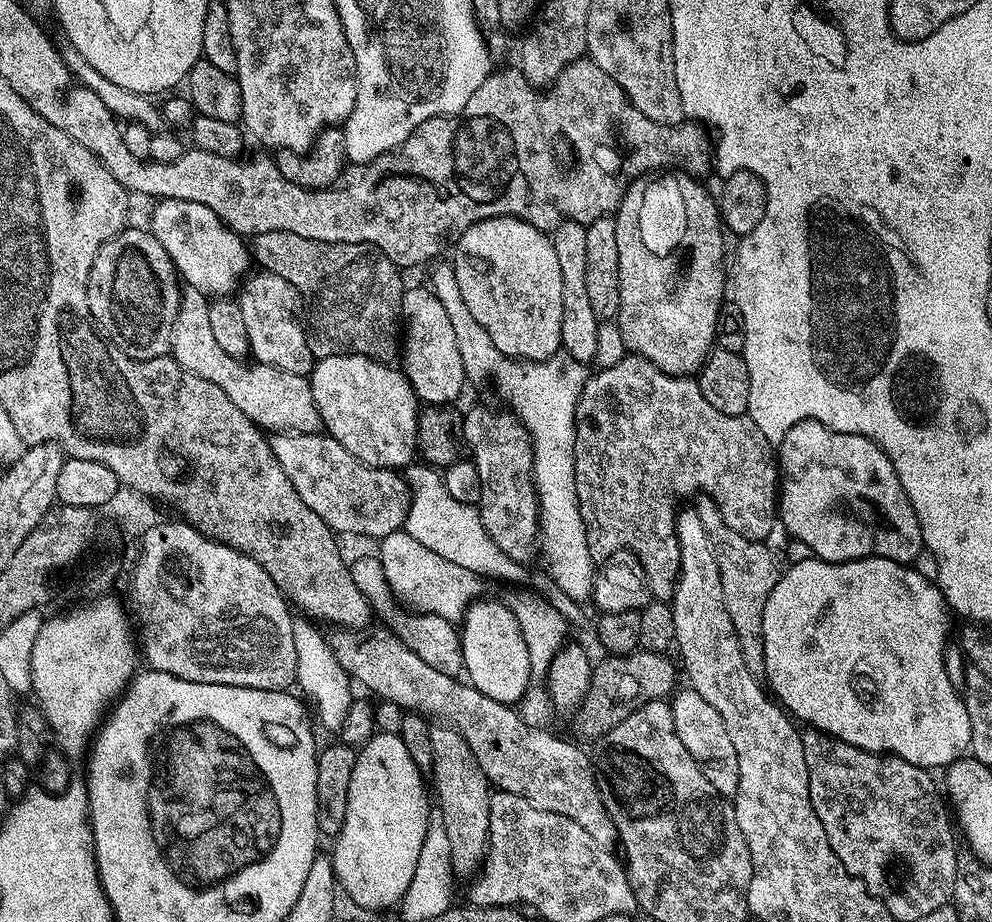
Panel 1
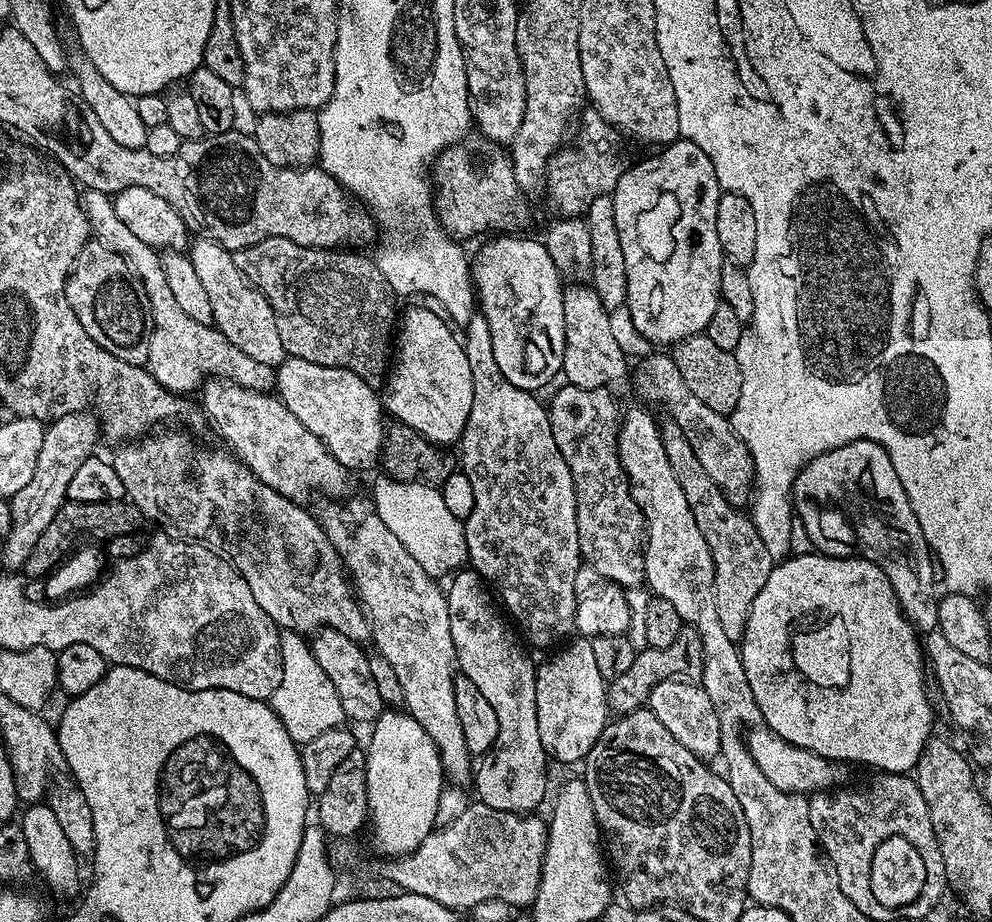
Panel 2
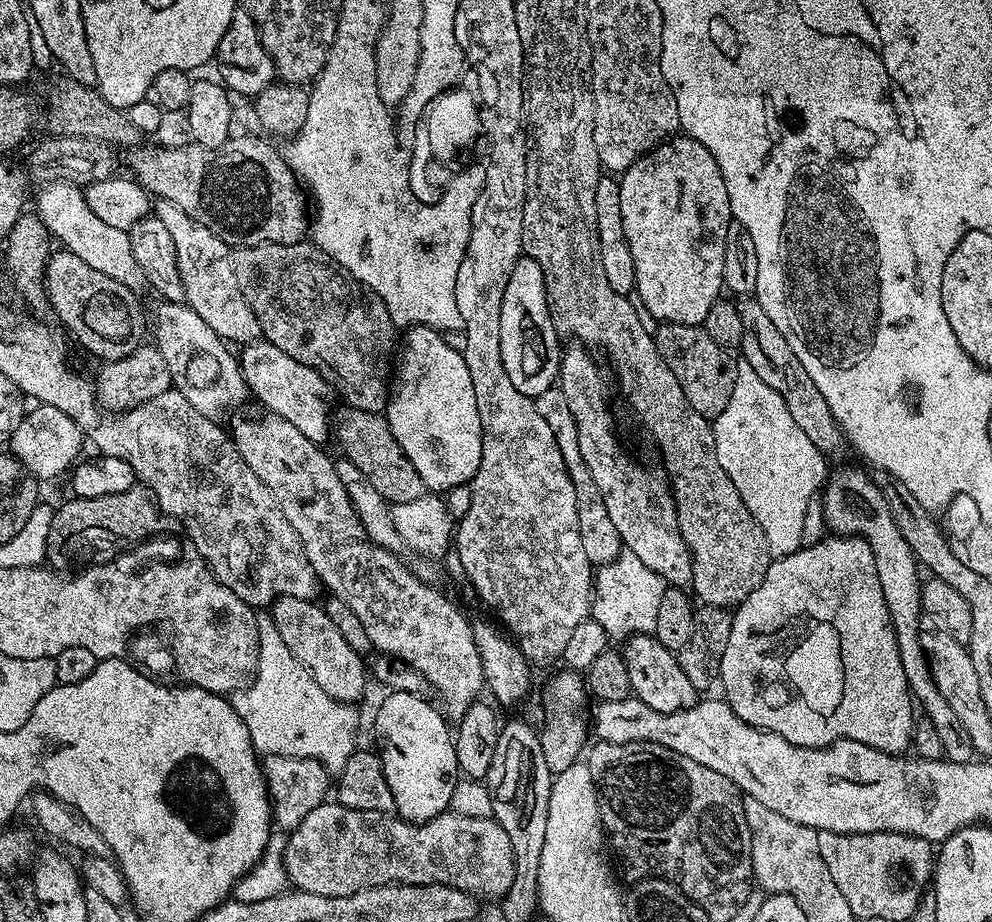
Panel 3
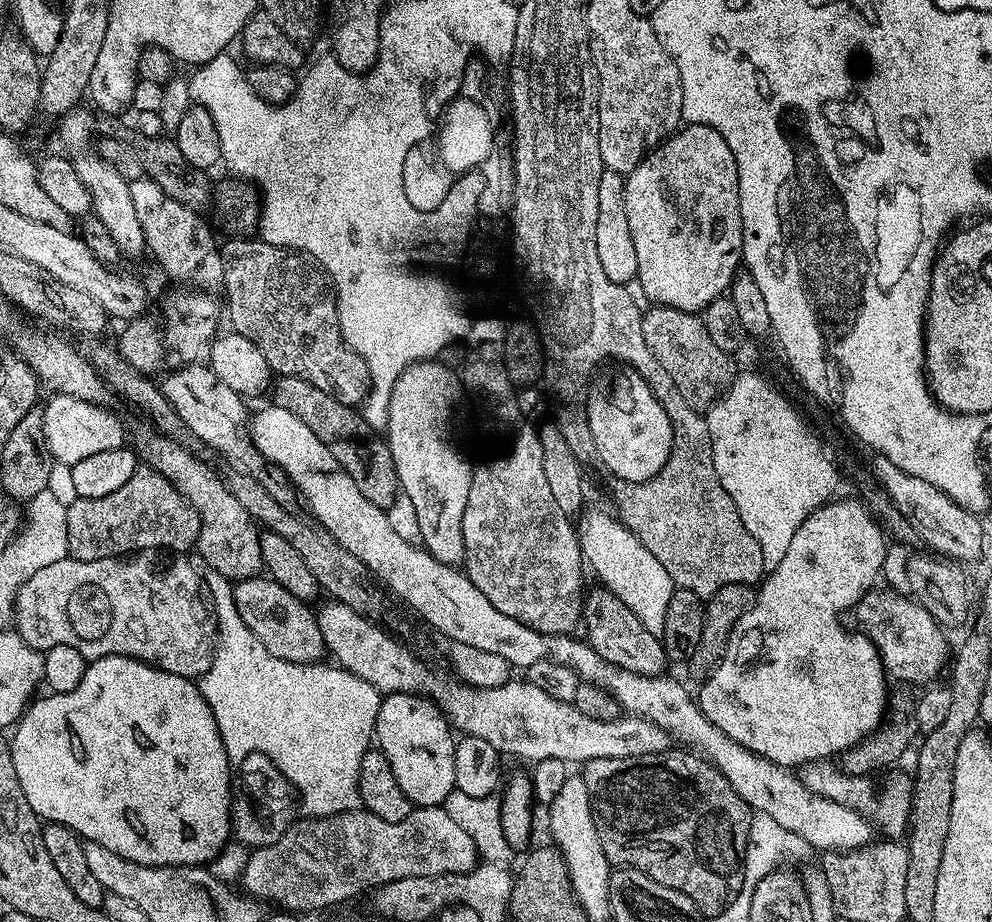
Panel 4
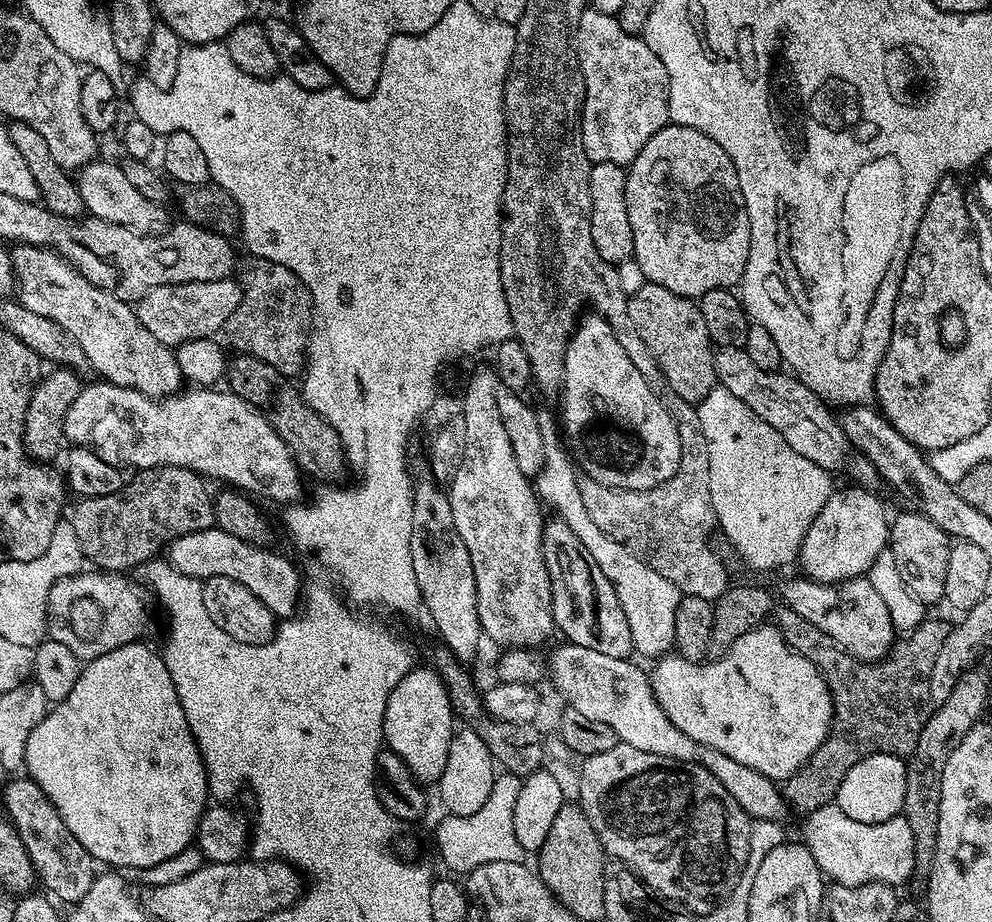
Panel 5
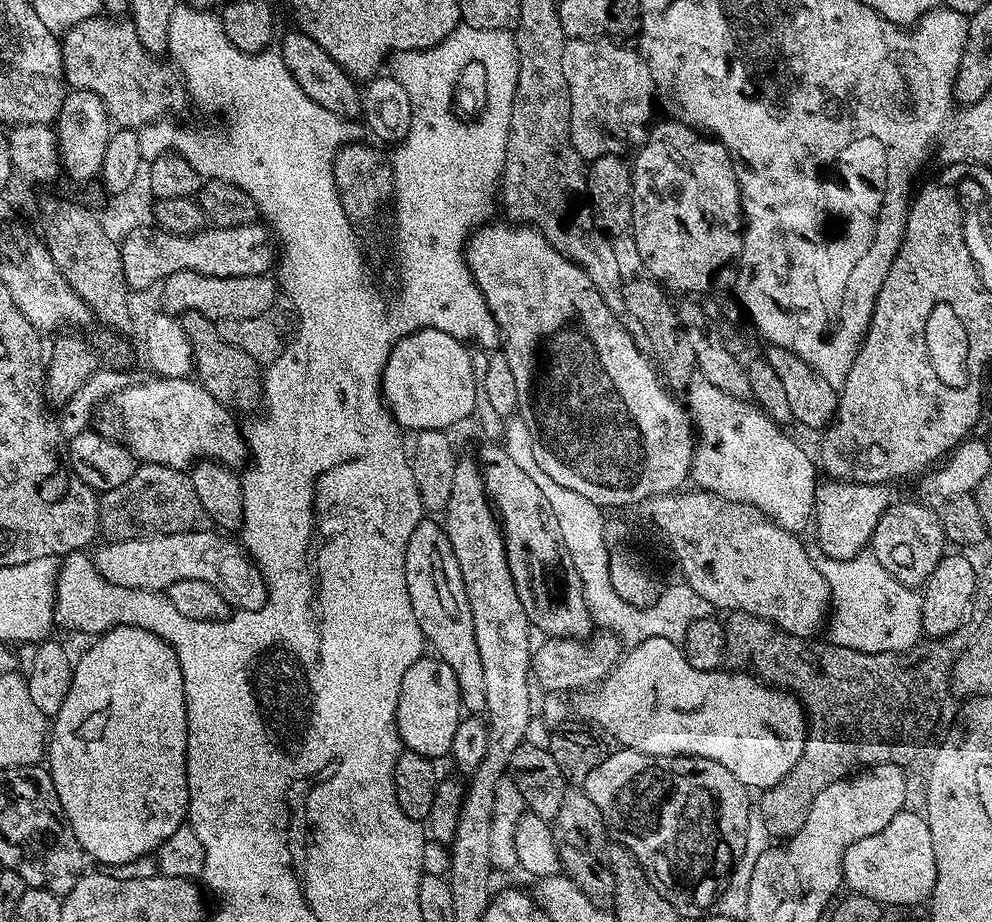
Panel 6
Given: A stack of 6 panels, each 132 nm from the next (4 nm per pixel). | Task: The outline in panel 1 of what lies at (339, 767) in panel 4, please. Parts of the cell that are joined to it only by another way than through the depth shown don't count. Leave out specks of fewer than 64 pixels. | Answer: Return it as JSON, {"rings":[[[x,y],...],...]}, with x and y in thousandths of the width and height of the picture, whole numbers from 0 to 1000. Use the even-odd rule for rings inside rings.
{"rings":[[[295,671],[294,678],[296,679],[296,705],[298,706],[297,745],[303,746],[301,749],[304,752],[305,758],[313,765],[321,785],[321,780],[323,780],[325,789],[341,792],[345,787],[345,783],[349,783],[349,770],[353,770],[357,758],[356,739],[353,736],[351,728],[341,718],[328,689],[324,689],[311,671]]]}

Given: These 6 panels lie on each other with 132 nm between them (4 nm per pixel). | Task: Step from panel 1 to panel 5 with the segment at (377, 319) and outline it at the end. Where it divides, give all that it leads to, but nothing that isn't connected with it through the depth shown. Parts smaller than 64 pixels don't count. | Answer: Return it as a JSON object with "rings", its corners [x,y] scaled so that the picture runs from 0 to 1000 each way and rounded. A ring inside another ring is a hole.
{"rings":[[[263,278],[250,280],[247,286],[245,283],[240,295],[240,307],[243,315],[240,336],[236,336],[236,341],[232,341],[232,345],[226,350],[225,363],[230,363],[230,369],[238,376],[239,383],[267,390],[269,395],[276,397],[276,401],[282,403],[283,409],[301,409],[308,398],[310,367],[315,358],[315,320],[313,315],[300,302],[300,297],[288,293],[288,289],[280,289]]]}

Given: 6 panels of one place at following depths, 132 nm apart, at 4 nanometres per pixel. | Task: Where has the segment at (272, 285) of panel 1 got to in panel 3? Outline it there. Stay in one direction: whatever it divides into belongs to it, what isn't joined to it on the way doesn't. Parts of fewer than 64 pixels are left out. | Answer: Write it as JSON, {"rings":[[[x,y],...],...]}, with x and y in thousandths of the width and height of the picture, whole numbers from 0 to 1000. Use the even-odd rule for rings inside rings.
{"rings":[[[158,216],[155,232],[165,242],[167,249],[171,249],[171,258],[175,258],[179,297],[183,302],[185,325],[190,333],[194,334],[196,341],[200,341],[200,345],[204,345],[204,349],[208,349],[208,354],[212,354],[212,358],[216,358],[216,362],[223,364],[227,371],[245,375],[256,373],[263,368],[260,345],[256,336],[252,336],[248,323],[244,323],[238,309],[231,266],[226,265],[224,258],[220,258],[220,254],[208,249],[208,245],[196,241],[192,232],[179,228],[175,219]]]}

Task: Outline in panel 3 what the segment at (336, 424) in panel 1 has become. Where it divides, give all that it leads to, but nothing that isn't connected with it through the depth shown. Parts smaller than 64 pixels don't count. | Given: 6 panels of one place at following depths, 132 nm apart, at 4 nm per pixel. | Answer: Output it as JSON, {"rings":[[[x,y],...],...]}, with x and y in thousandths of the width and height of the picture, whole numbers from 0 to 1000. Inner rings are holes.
{"rings":[[[265,367],[256,373],[245,374],[243,382],[246,383],[241,383],[240,392],[246,412],[250,415],[251,426],[255,431],[259,430],[269,446],[304,466],[304,471],[308,471],[308,475],[318,482],[326,483],[327,476],[333,473],[333,447],[331,451],[331,438],[323,431],[331,425],[330,414],[322,408],[324,405],[292,388],[288,380],[280,380],[280,375]]]}

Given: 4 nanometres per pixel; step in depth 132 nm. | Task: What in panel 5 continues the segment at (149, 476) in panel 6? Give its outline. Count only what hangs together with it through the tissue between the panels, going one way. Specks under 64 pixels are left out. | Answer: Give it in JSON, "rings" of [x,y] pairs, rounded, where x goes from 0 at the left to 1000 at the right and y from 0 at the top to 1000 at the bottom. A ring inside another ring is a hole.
{"rings":[[[170,503],[158,508],[143,508],[134,516],[137,517],[134,521],[132,517],[123,527],[123,531],[115,536],[78,541],[73,560],[71,555],[71,566],[75,570],[75,579],[79,579],[79,592],[83,592],[86,608],[98,617],[118,623],[132,621],[148,607],[160,604],[173,587],[217,569],[218,559],[214,548],[216,538],[213,533],[210,535],[211,526],[207,517],[190,508]]]}

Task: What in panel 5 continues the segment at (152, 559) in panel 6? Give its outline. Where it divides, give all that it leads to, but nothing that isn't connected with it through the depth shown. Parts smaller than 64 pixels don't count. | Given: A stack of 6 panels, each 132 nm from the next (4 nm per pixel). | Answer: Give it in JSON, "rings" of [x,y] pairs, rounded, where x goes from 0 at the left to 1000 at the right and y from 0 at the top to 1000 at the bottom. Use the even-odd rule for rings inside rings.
{"rings":[[[217,570],[188,579],[173,587],[167,595],[167,607],[185,624],[199,627],[227,625],[236,631],[244,631],[252,644],[256,644],[269,657],[279,670],[290,670],[299,663],[304,651],[304,625],[286,603],[278,599],[269,599],[266,592],[249,590],[236,579],[228,579]]]}

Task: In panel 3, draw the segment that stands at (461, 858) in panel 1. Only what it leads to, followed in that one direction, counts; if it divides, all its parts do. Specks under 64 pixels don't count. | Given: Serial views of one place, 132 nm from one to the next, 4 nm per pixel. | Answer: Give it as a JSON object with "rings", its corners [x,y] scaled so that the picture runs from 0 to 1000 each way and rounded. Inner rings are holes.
{"rings":[[[269,445],[263,451],[238,451],[232,463],[232,476],[238,490],[260,514],[260,518],[276,536],[276,544],[288,557],[288,566],[296,570],[296,579],[304,584],[304,597],[308,597],[308,605],[313,605],[313,614],[317,614],[317,623],[324,634],[334,645],[345,649],[358,668],[365,675],[369,689],[373,692],[376,704],[388,713],[402,716],[411,725],[416,725],[423,732],[424,739],[431,742],[444,754],[443,767],[453,782],[463,783],[476,764],[481,762],[480,755],[489,749],[486,714],[482,709],[482,701],[478,696],[476,677],[471,672],[446,643],[434,638],[427,629],[422,629],[398,599],[382,594],[372,586],[367,577],[365,566],[357,553],[351,539],[349,527],[341,518],[339,503],[328,492],[324,483],[318,482],[304,466],[292,462],[283,451]]]}

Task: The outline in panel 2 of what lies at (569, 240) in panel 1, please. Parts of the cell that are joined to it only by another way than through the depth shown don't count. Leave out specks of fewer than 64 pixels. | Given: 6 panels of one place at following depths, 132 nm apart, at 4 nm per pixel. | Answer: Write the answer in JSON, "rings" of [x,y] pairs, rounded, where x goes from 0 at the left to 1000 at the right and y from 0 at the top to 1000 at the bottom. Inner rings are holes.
{"rings":[[[592,307],[576,308],[569,313],[569,398],[567,408],[572,415],[588,421],[616,422],[634,411],[634,392],[615,358],[615,338],[607,332],[607,323]]]}

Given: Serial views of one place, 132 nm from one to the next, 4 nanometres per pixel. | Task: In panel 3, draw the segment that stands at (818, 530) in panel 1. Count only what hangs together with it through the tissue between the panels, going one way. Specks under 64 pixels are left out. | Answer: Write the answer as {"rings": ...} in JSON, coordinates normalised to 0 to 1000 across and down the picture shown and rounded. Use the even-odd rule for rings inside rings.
{"rings":[[[847,508],[834,517],[829,530],[829,542],[831,538],[831,564],[836,568],[838,576],[845,581],[867,581],[875,589],[877,597],[881,597],[881,614],[885,614],[885,631],[889,631],[889,644],[893,649],[893,662],[899,671],[899,682],[903,685],[905,696],[905,714],[909,714],[909,727],[915,729],[915,747],[919,751],[920,760],[924,765],[931,767],[930,775],[938,783],[942,783],[942,793],[946,795],[946,800],[950,804],[951,823],[967,829],[975,829],[981,823],[982,815],[979,809],[978,799],[974,794],[974,787],[970,787],[970,780],[966,774],[962,774],[958,761],[950,757],[950,748],[942,740],[940,730],[940,719],[935,717],[935,708],[931,706],[927,688],[929,676],[929,654],[927,652],[927,639],[929,637],[928,617],[923,611],[921,597],[917,597],[916,589],[907,577],[903,568],[901,557],[895,548],[895,541],[889,536],[889,531],[884,527],[882,520],[874,516],[867,508]]]}

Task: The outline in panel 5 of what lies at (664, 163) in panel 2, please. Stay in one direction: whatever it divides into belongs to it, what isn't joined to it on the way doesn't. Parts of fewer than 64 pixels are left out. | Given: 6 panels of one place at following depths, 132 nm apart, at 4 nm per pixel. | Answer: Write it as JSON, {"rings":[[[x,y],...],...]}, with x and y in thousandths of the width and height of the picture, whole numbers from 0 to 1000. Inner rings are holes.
{"rings":[[[674,132],[670,139],[663,141],[651,158],[639,171],[637,177],[631,182],[633,192],[631,193],[631,232],[635,232],[635,249],[639,249],[639,286],[645,290],[645,295],[649,298],[648,303],[654,308],[671,310],[671,315],[679,315],[679,319],[692,321],[695,323],[704,323],[721,312],[738,312],[745,309],[750,294],[752,284],[756,280],[756,236],[752,232],[752,219],[748,215],[748,202],[744,202],[744,184],[740,184],[740,176],[736,176],[736,167],[720,154],[720,150],[712,150],[704,141],[696,137],[683,137]]]}

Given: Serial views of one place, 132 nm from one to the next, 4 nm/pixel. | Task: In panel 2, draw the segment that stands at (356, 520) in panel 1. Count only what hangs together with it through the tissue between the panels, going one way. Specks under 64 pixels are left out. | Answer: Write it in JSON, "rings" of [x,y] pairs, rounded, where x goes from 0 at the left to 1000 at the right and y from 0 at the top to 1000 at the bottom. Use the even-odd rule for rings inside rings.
{"rings":[[[214,410],[205,418],[206,447],[229,485],[260,520],[289,542],[309,548],[318,534],[343,540],[351,529],[352,509],[282,434],[281,428],[248,423],[233,412]]]}

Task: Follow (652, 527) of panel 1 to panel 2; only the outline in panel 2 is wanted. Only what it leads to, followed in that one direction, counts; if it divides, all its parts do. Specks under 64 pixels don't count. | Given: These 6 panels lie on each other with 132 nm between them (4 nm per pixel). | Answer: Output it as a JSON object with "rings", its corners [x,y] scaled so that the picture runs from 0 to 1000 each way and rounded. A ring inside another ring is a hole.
{"rings":[[[661,380],[648,387],[644,392],[645,400],[642,403],[640,400],[639,412],[641,408],[641,416],[645,420],[646,427],[654,434],[654,439],[669,438],[672,450],[681,457],[683,463],[690,467],[692,476],[700,484],[712,514],[716,514],[716,518],[724,523],[728,536],[732,536],[740,550],[749,552],[757,543],[762,514],[754,486],[738,465],[737,454],[731,448],[716,445],[712,436],[700,432],[700,427],[696,427],[696,419],[688,414],[688,406],[683,406],[683,397],[677,392],[676,385],[669,383],[668,386],[665,382],[668,381]],[[566,415],[566,421],[556,430],[556,438],[551,439],[552,452],[554,453],[554,462],[558,466],[558,479],[563,479],[563,488],[567,492],[567,497],[571,497],[571,505],[575,505],[575,514],[579,518],[579,527],[581,528],[581,561],[583,562],[583,592],[585,593],[585,602],[588,611],[593,612],[602,620],[603,624],[609,625],[610,630],[625,634],[630,640],[642,639],[650,632],[649,627],[649,559],[645,555],[644,549],[639,544],[637,533],[633,526],[631,514],[625,504],[625,493],[623,492],[623,484],[621,483],[621,472],[625,470],[625,457],[627,454],[627,443],[621,439],[618,427],[611,421],[588,421],[587,419],[579,419],[578,416]]]}

